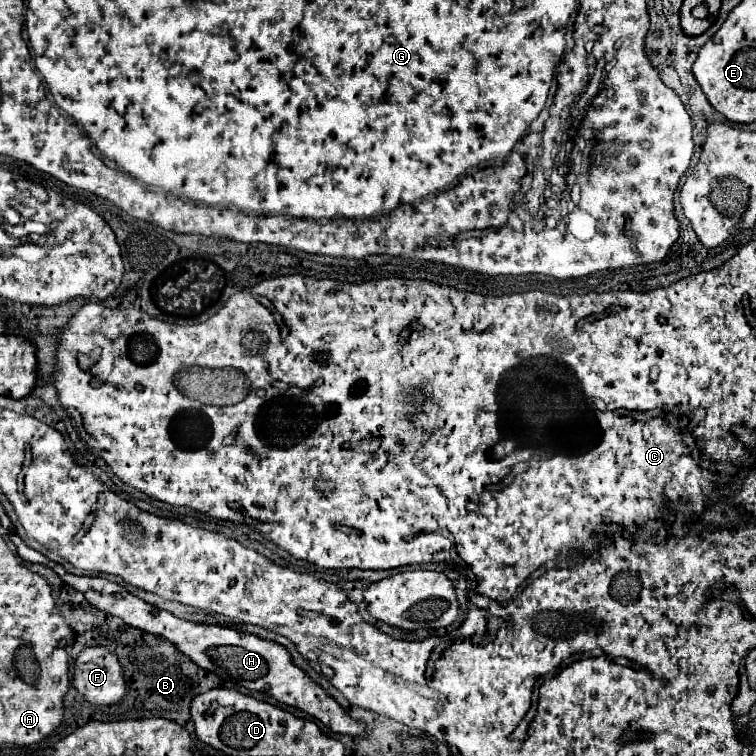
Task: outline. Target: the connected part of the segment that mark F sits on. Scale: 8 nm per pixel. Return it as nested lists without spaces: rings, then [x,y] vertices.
[[[88,647],[76,659],[76,691],[94,705],[118,703],[126,693],[126,681],[118,657],[106,647]]]

